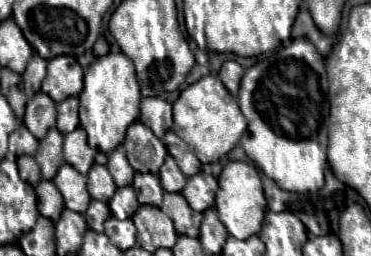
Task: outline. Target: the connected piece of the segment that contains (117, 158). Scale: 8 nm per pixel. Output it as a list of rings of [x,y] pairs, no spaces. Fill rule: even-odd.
[[[116,147],[112,153],[108,153],[108,171],[114,179],[114,183],[118,187],[126,187],[126,185],[132,185],[132,179],[134,179],[134,169],[130,167],[128,159],[126,159],[126,151],[124,147]]]

